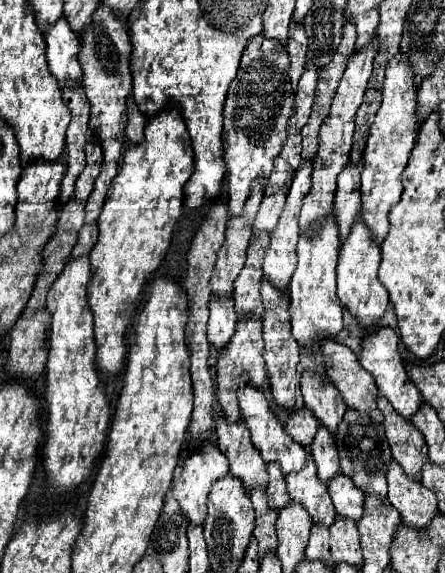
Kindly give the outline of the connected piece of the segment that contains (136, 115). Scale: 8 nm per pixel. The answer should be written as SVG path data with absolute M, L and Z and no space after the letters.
M127 97L127 126L125 136L131 145L137 145L137 141L143 141L143 129L145 129L145 117L141 115L139 107L135 105L133 97Z

